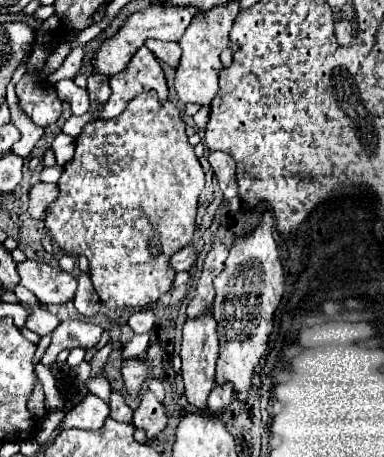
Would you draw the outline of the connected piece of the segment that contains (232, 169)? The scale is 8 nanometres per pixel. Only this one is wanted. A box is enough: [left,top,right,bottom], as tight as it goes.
[210,152,238,200]

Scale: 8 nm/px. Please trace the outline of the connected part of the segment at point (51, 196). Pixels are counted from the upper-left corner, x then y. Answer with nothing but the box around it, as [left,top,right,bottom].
[28,182,58,218]

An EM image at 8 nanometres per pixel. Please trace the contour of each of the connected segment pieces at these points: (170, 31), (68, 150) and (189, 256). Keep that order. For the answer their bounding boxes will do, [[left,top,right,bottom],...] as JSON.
[[92,6,200,76],[52,132,74,166],[170,244,196,272]]

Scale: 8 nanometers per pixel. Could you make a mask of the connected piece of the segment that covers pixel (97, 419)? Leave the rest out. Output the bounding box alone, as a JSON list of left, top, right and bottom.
[56,394,110,434]

